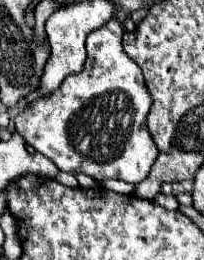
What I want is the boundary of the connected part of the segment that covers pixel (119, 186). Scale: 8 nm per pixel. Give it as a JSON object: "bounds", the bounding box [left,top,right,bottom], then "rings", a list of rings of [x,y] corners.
{"bounds":[102,179,134,195],"rings":[[[110,179],[110,181],[104,181],[102,185],[104,185],[106,189],[110,189],[110,191],[114,191],[114,193],[122,193],[122,195],[132,195],[132,193],[134,193],[134,185],[124,183],[124,181]]]}

